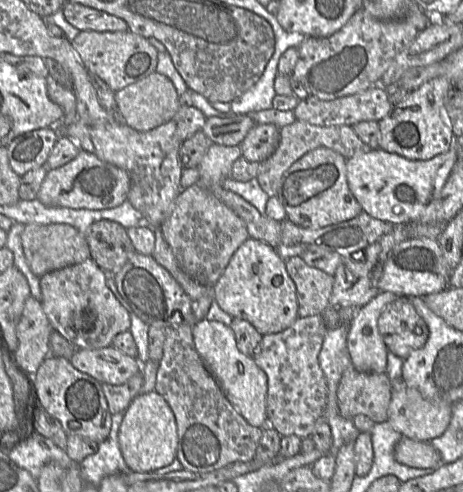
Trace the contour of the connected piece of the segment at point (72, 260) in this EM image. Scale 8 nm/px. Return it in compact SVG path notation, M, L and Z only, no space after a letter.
M26 224L21 234L21 243L30 269L39 277L90 258L85 235L69 224Z

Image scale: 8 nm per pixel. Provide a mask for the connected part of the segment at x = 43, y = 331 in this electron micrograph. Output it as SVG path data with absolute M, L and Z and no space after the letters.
M33 296L28 297L16 327L18 347L13 357L31 376L34 376L44 359L50 355L52 330L41 301Z

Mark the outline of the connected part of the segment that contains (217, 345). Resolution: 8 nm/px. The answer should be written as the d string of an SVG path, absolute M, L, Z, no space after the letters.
M203 319L192 324L192 333L199 356L218 381L229 402L252 426L257 428L267 426L267 375L252 357L238 349L231 327L219 321Z

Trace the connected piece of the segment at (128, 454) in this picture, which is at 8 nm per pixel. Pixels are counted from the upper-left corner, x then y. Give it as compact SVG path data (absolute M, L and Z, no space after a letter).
M155 391L138 394L124 411L119 427L119 445L128 467L134 472L153 472L175 459L178 433L174 413L162 395Z

